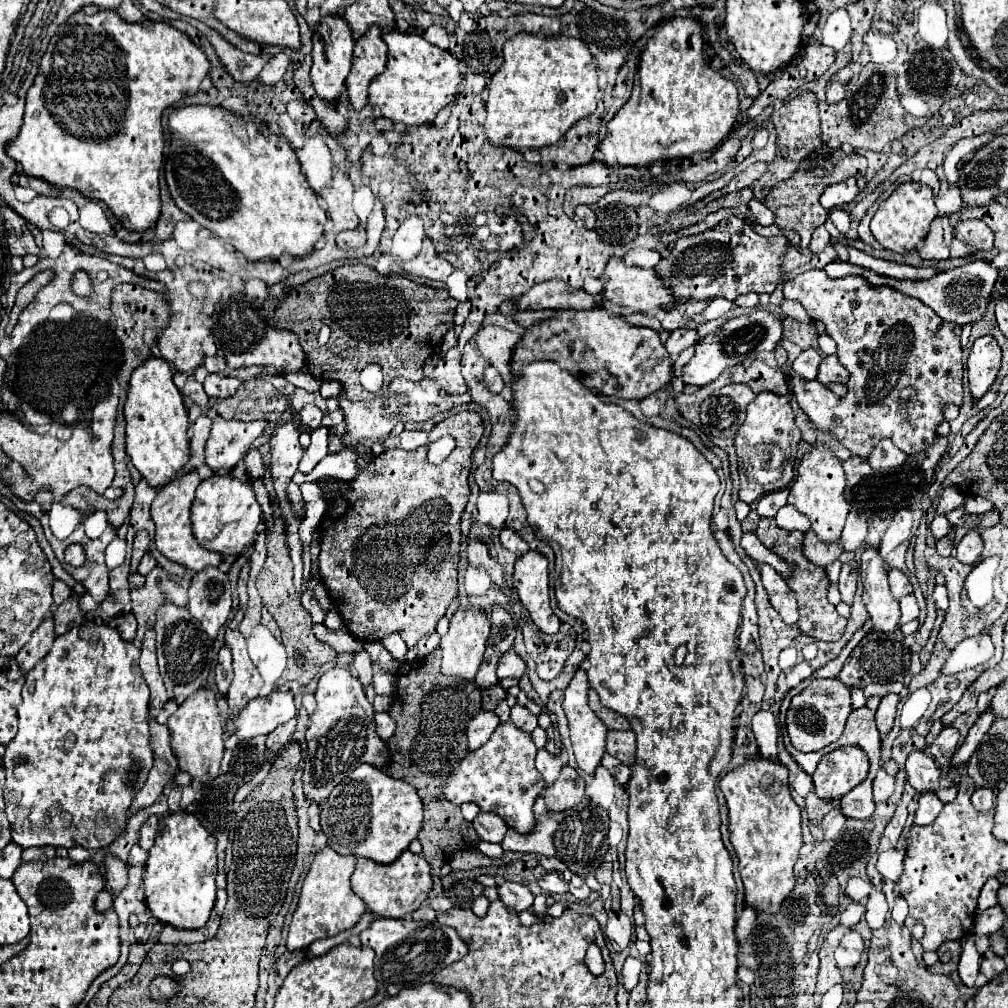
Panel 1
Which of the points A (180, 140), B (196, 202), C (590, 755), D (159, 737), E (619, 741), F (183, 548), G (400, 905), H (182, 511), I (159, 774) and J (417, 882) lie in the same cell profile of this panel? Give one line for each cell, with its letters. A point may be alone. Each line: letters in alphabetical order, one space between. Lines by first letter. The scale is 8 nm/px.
A B
C
D I
E
F H
G J

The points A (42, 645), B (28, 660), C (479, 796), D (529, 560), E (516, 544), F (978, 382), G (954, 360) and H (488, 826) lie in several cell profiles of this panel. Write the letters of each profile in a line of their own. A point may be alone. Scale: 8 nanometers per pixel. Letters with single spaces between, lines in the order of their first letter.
A B
C
D
E
F
G
H

